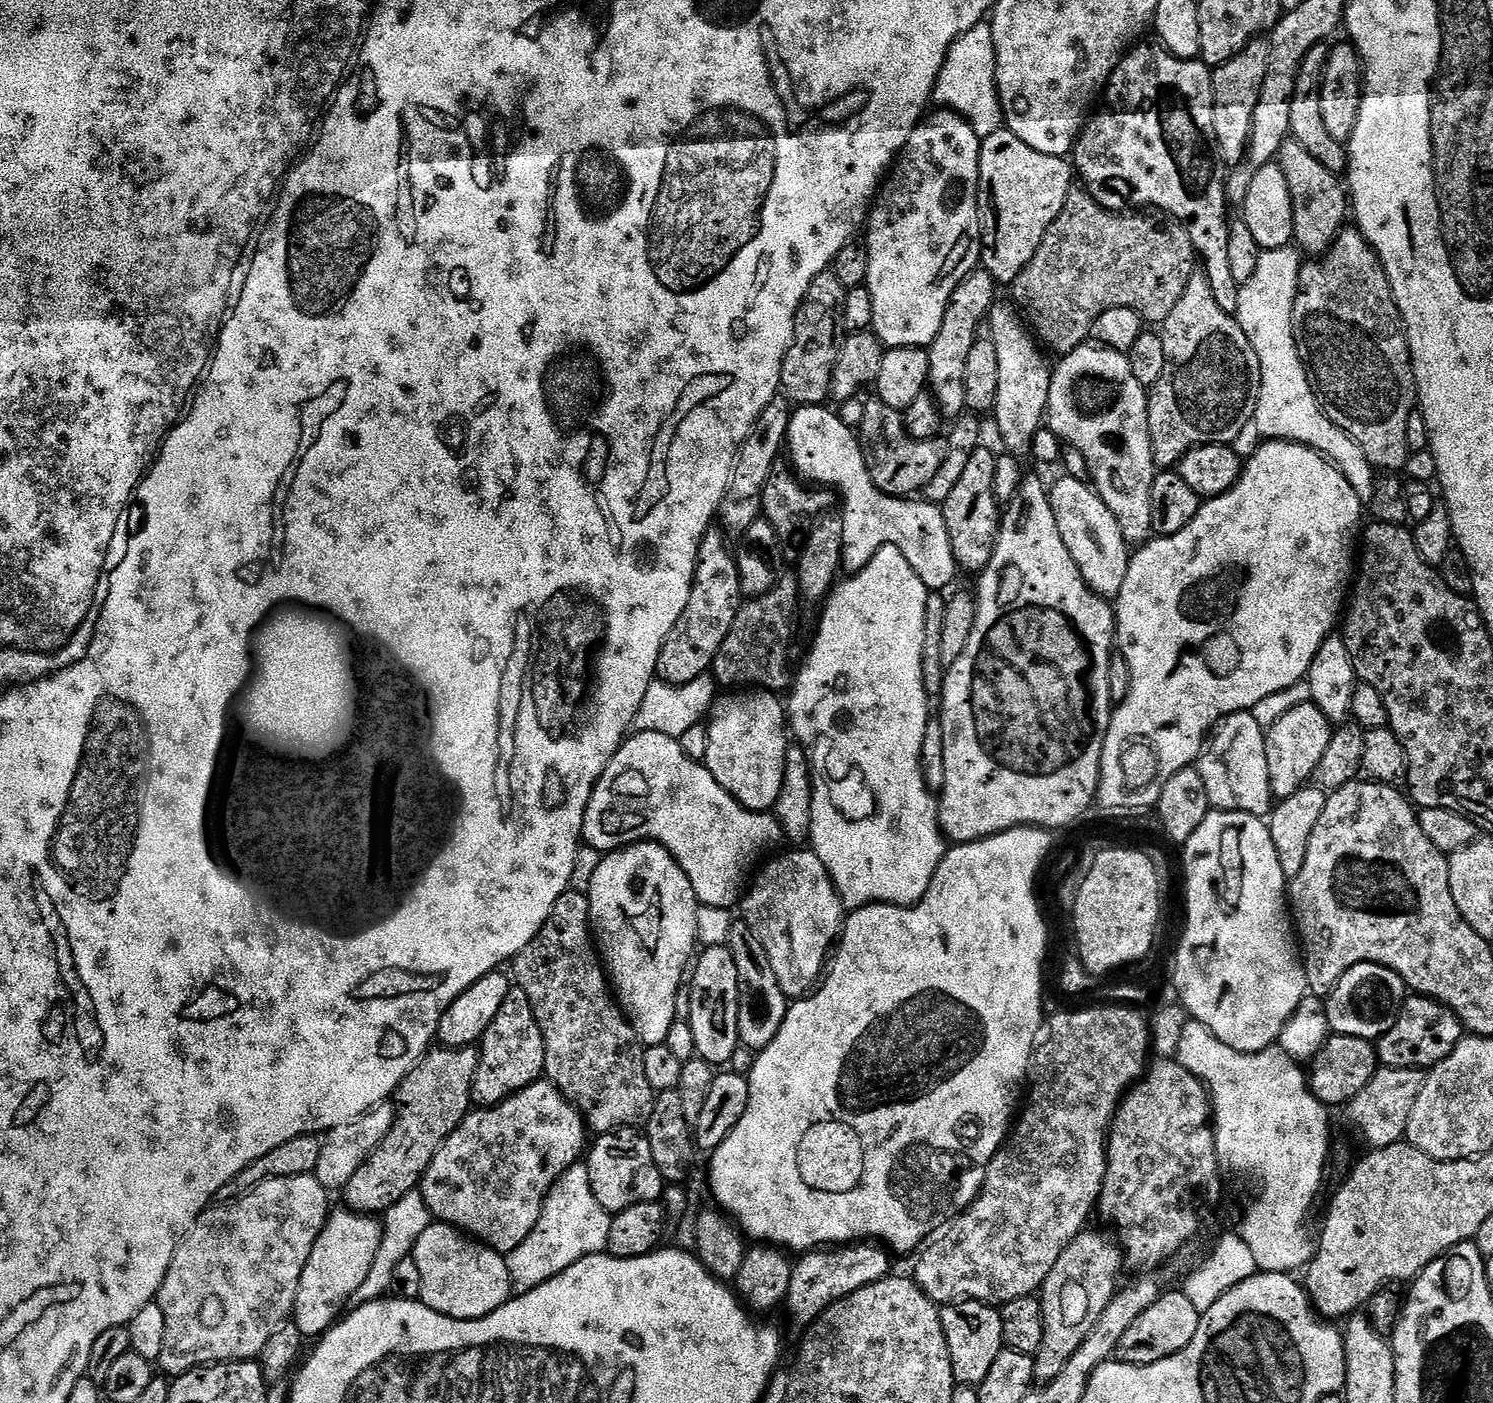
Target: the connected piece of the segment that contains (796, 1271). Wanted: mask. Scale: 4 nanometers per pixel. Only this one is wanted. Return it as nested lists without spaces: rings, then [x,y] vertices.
[[[857,1242],[855,1244],[842,1244],[839,1246],[825,1246],[811,1252],[803,1253],[792,1265],[790,1290],[786,1301],[790,1334],[794,1340],[801,1339],[812,1323],[823,1314],[834,1302],[844,1300],[850,1294],[862,1290],[862,1286],[874,1286],[874,1282],[882,1282],[886,1277],[893,1275],[893,1253],[879,1242]]]

